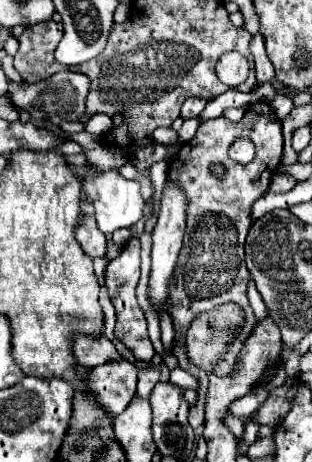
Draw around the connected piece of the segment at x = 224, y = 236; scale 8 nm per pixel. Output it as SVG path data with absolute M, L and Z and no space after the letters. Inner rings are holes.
M258 101L250 103L246 109L246 115L242 121L232 123L224 117L206 119L200 123L196 135L184 143L178 153L172 157L168 165L168 179L182 185L186 197L188 197L188 225L184 235L184 245L176 263L176 269L172 273L172 281L168 285L168 299L170 299L170 317L174 321L176 339L172 353L178 357L178 363L184 371L198 377L200 389L198 389L198 403L190 409L190 425L196 429L204 423L204 407L206 407L206 389L208 389L208 375L202 369L194 369L194 365L186 357L184 349L184 335L188 331L188 325L194 321L196 315L210 311L218 307L220 303L234 301L242 305L246 313L246 323L239 329L238 335L233 339L225 355L213 367L218 375L230 375L238 361L238 353L242 349L242 343L252 333L256 319L252 313L252 307L248 303L248 283L250 283L250 271L244 261L244 243L248 229L252 225L252 205L256 199L260 199L270 185L270 179L274 177L278 165L282 161L282 131L280 121L274 115L270 103ZM238 137L248 137L256 145L256 157L254 161L242 165L230 159L228 149ZM222 163L226 167L226 173L222 177L214 175L210 171L212 165Z

